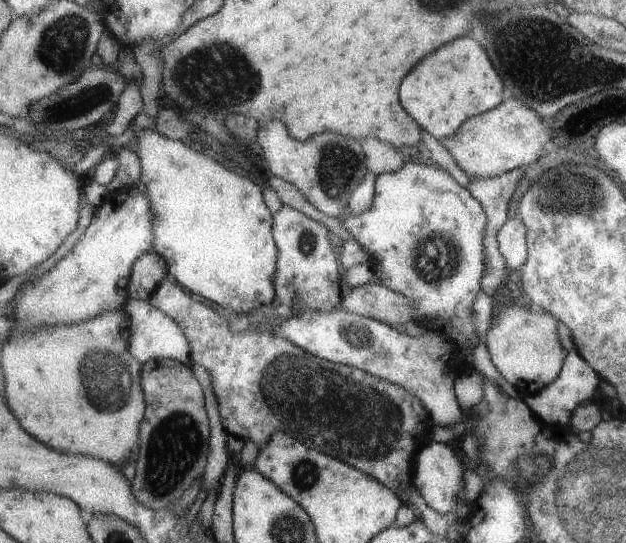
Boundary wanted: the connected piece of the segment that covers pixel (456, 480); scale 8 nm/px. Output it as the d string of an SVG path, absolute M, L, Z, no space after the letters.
M429 440L415 454L412 484L424 497L424 500L440 514L456 511L460 521L466 520L470 505L465 503L463 490L463 472L467 465L463 464L456 452L448 446L448 442L439 443Z

